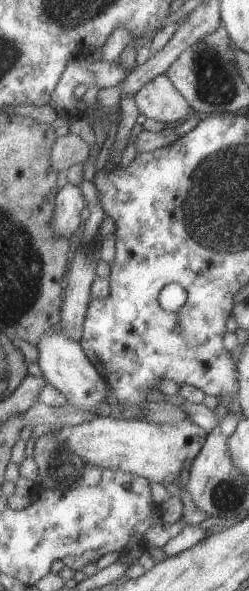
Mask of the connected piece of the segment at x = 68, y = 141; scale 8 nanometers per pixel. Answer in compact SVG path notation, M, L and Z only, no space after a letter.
M69 133L56 142L56 148L53 148L52 164L56 165L56 170L66 173L74 164L86 162L90 154L92 154L92 146L82 136Z

